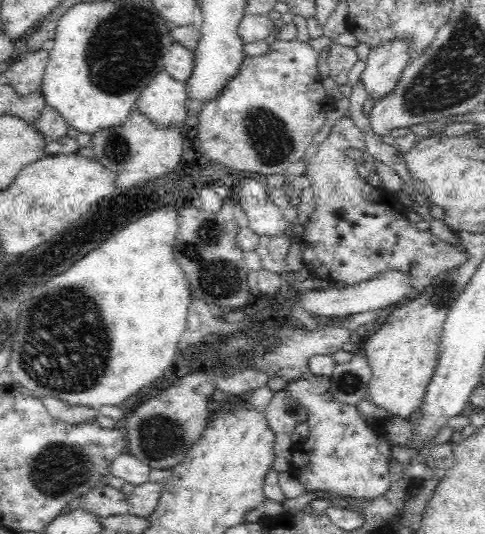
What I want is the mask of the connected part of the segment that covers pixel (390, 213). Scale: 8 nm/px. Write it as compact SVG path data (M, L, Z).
M342 118L331 128L325 141L318 144L319 149L308 159L304 175L314 190L316 207L310 214L307 224L303 226L300 249L304 268L308 268L311 278L325 280L328 283L346 282L348 285L360 284L374 280L388 272L401 272L409 278L411 297L419 296L429 286L433 276L452 270L468 260L465 245L458 239L450 243L434 235L430 229L418 230L410 227L406 218L406 204L400 196L387 188L370 185L360 179L356 172L357 162L346 155L349 146L364 149L362 131L354 125L351 118Z

